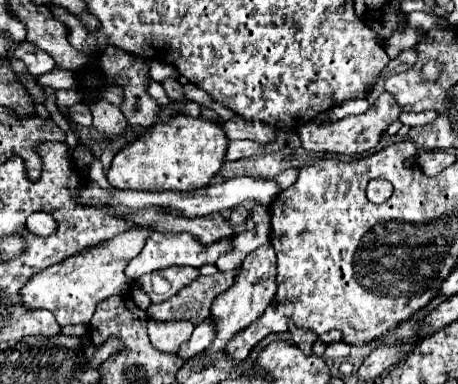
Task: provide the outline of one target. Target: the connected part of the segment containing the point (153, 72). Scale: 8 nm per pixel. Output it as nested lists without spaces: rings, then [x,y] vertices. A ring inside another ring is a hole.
[[[148,61],[150,63],[150,77],[154,79],[154,81],[158,81],[158,83],[162,83],[162,79],[166,79],[166,77],[174,77],[174,79],[178,79],[178,71],[172,67],[172,65],[168,65],[168,63],[160,63],[160,61]]]

